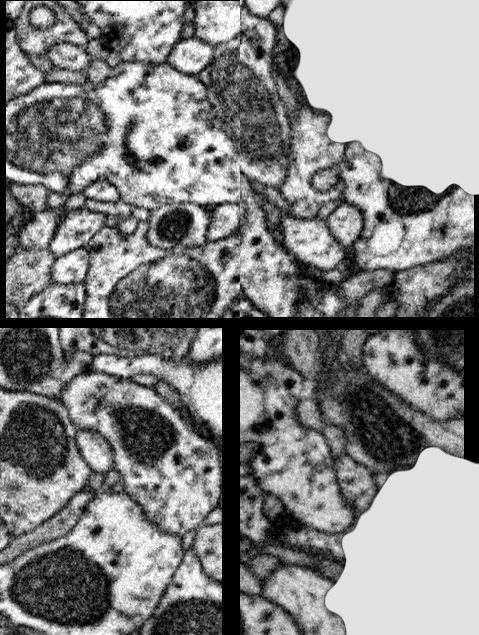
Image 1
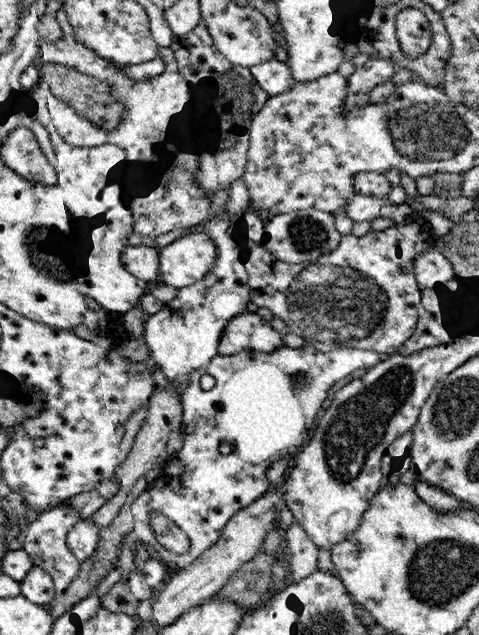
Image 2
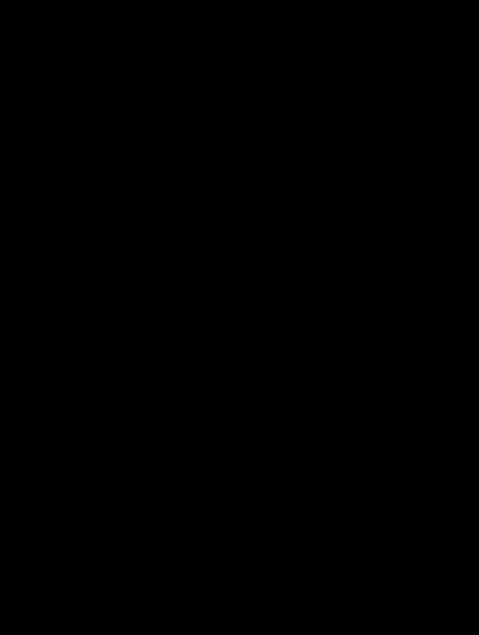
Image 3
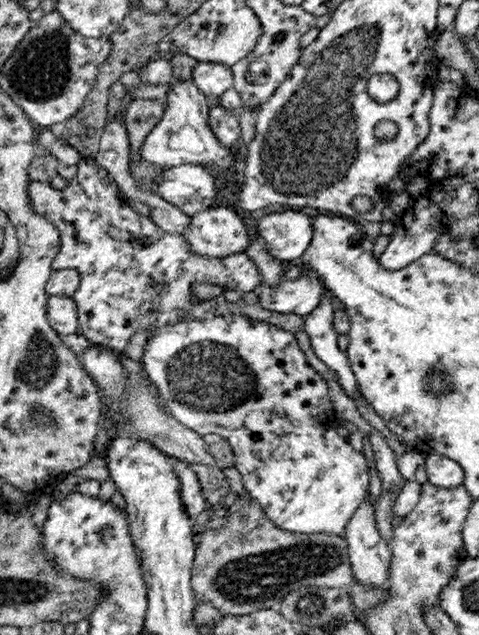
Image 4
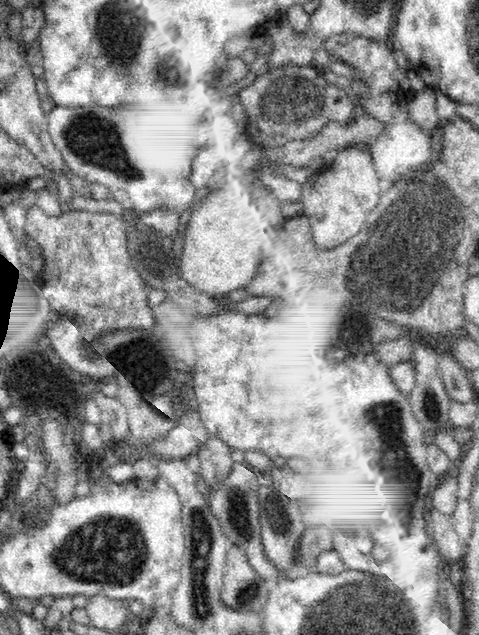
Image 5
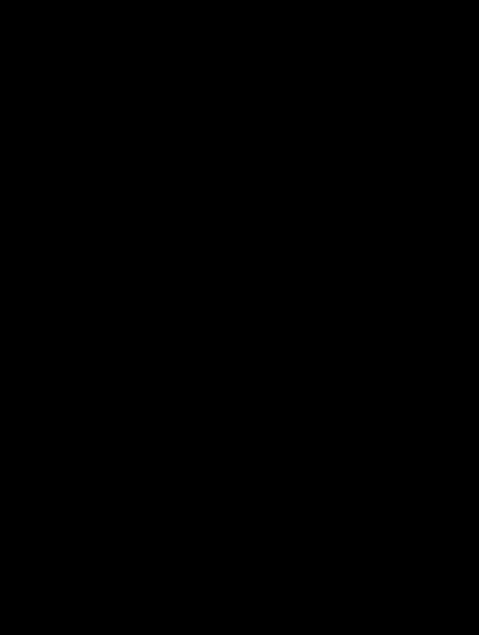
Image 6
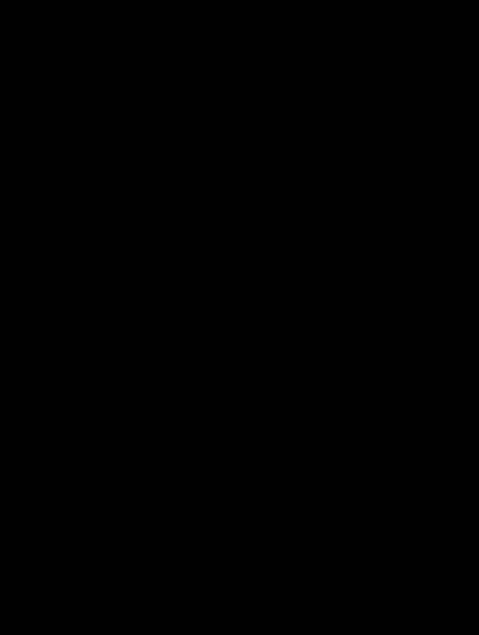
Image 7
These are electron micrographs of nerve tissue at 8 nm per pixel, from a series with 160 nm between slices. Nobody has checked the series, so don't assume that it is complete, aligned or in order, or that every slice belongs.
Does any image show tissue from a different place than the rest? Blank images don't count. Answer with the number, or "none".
5

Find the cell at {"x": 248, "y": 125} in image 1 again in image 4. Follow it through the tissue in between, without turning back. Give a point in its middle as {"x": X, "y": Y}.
{"x": 258, "y": 78}

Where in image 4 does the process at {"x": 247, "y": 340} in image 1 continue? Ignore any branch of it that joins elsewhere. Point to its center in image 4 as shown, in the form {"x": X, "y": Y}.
{"x": 301, "y": 296}

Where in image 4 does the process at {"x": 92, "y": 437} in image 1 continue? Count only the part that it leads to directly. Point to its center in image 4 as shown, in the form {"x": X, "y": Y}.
{"x": 162, "y": 531}

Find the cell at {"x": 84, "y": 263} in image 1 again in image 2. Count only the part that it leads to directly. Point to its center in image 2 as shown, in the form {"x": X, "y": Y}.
{"x": 431, "y": 269}

